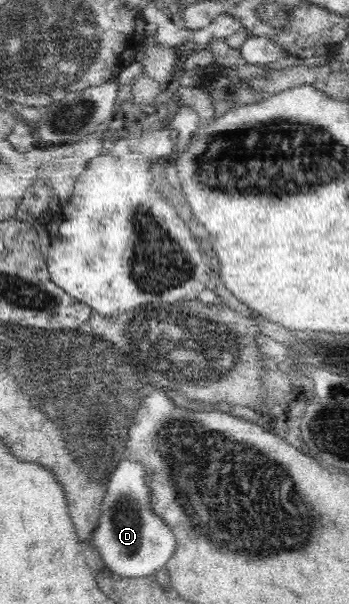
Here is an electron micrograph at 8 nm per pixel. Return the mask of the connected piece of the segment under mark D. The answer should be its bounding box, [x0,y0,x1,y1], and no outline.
[91,450,177,579]

